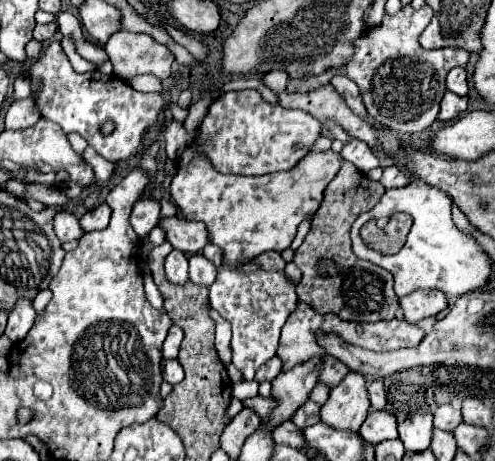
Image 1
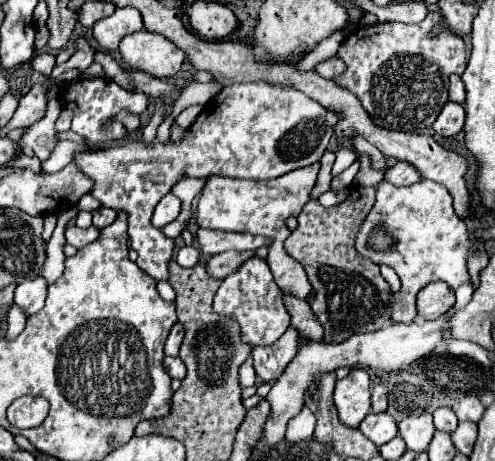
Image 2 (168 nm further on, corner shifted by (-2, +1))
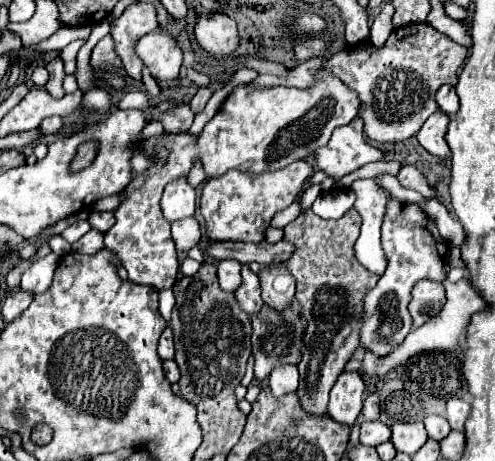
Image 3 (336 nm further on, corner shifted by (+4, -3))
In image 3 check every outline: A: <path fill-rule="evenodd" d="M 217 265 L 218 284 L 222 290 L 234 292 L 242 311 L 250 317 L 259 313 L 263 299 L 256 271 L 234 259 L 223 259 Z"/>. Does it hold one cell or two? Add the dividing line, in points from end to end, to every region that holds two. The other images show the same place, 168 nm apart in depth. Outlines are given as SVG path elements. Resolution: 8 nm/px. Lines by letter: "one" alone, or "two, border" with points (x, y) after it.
A: two, border (242, 265), (240, 286), (235, 292)

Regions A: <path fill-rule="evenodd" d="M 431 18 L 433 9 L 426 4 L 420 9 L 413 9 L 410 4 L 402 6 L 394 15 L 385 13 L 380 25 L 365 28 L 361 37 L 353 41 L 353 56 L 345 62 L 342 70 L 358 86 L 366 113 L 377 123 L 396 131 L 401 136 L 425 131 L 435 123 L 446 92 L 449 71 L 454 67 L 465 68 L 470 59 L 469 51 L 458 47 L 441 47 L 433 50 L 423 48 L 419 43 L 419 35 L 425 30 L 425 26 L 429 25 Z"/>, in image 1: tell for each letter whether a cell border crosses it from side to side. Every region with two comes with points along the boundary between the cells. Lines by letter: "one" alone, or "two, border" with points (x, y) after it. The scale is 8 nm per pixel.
A: one

